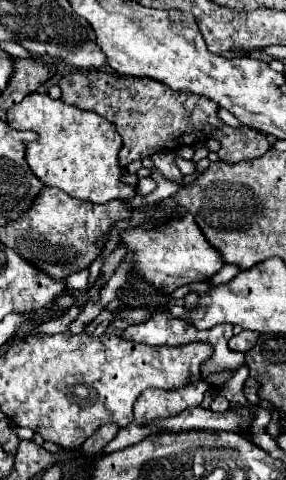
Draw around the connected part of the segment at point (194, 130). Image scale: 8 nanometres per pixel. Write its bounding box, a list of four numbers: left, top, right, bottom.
[59,70,267,168]

